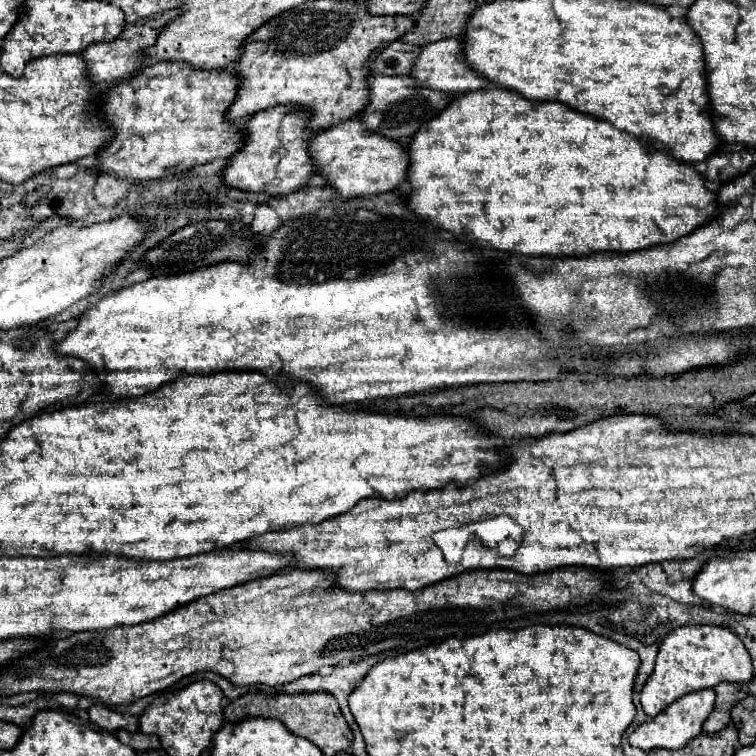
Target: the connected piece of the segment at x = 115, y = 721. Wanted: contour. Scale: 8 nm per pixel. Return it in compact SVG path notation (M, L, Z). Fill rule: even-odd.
M95 703L89 707L89 719L99 725L103 731L115 733L119 729L127 729L129 733L135 733L137 727L137 717L131 717L127 713L117 713L109 707L105 707L103 703Z

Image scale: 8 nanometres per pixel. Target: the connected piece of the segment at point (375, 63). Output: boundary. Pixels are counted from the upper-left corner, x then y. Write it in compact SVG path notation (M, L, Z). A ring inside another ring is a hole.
M403 41L391 43L377 57L371 59L371 71L383 75L407 75L417 61L421 47L407 45Z

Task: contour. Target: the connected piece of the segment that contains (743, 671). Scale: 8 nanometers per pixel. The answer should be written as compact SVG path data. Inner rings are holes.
M685 625L679 629L671 629L663 639L655 669L641 691L641 707L649 717L655 717L659 711L687 693L715 687L721 681L747 683L751 679L753 665L749 653L735 633L715 625Z

